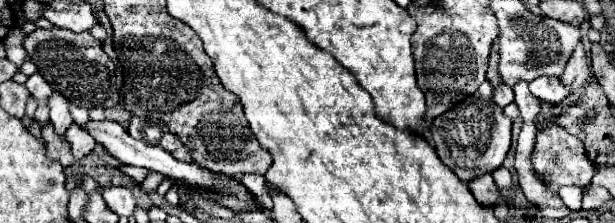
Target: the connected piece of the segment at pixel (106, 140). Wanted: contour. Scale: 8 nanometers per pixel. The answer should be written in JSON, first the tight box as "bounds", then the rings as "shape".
{"bounds":[82,120,256,204],"shape":[[[100,120],[100,122],[86,122],[82,126],[82,130],[86,130],[108,154],[112,154],[114,158],[118,158],[122,164],[132,164],[132,166],[144,166],[148,170],[154,170],[154,172],[160,172],[172,180],[184,180],[184,182],[192,182],[192,184],[198,184],[202,188],[208,188],[208,190],[214,190],[214,192],[226,192],[226,194],[232,194],[244,202],[250,202],[250,204],[256,204],[256,198],[246,190],[246,186],[232,178],[232,176],[226,176],[226,174],[216,174],[216,172],[210,172],[206,168],[200,168],[198,164],[186,164],[186,162],[180,162],[180,160],[174,160],[172,154],[168,154],[166,150],[162,150],[160,146],[150,146],[142,140],[136,140],[132,138],[118,122],[112,122],[112,120]]]}

